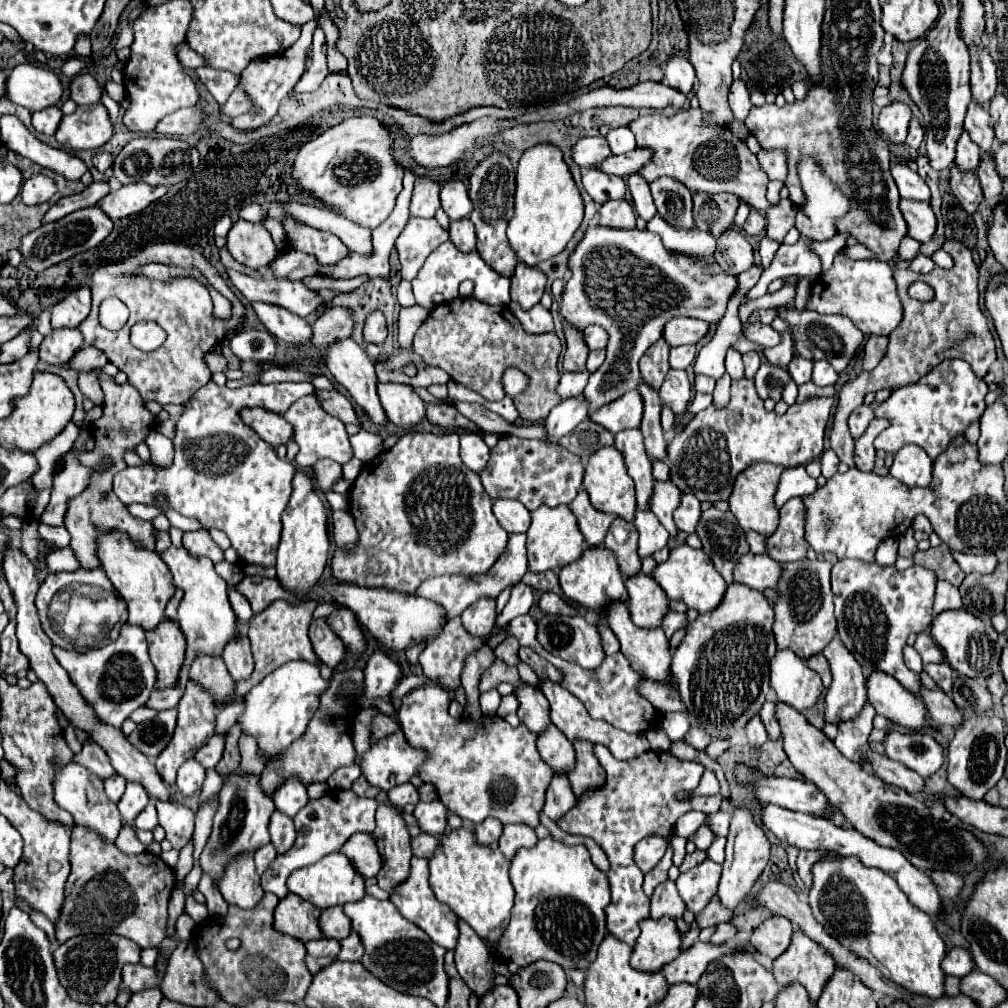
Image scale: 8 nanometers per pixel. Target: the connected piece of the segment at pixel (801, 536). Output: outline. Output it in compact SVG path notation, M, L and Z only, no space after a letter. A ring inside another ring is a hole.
M799 497L787 501L781 509L781 523L777 531L765 539L767 555L779 563L793 563L807 559L807 539L803 529L803 503Z

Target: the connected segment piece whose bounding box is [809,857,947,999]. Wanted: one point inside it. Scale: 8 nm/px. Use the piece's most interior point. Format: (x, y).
(863, 908)

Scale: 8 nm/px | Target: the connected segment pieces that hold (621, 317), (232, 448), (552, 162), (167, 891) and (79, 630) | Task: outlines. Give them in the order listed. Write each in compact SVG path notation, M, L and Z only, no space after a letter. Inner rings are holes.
M591 227L587 229L583 241L577 245L573 255L569 257L569 269L571 269L571 279L565 285L563 291L563 305L561 305L561 315L569 321L575 323L575 327L585 329L587 325L599 325L607 331L609 341L607 341L607 359L603 365L589 375L587 387L583 391L587 405L589 405L589 415L619 399L631 389L637 389L641 383L641 373L639 373L639 359L661 337L663 323L673 317L697 317L699 309L705 309L705 315L699 315L707 323L715 325L725 313L727 299L735 291L735 277L727 275L717 263L709 269L697 265L693 259L669 253L661 239L655 233L649 231L617 231L617 229L607 229L607 227Z
M209 381L185 403L185 411L177 421L173 465L169 469L155 469L155 465L127 467L113 479L115 495L125 505L155 505L155 495L165 493L169 507L177 513L199 521L205 531L223 531L243 565L275 567L281 513L289 503L295 465L279 459L275 447L245 427L239 411L259 405L281 415L291 403L313 391L315 387L311 383L257 383L229 389Z
M537 143L529 147L517 167L517 189L515 189L515 217L509 221L507 237L511 249L519 261L529 267L539 265L545 259L559 255L577 227L583 221L583 199L573 181L563 153L551 143Z
M75 827L71 833L71 875L65 883L65 903L59 921L55 923L57 941L65 943L67 939L79 933L117 933L127 939L133 939L139 947L159 947L167 933L167 903L175 887L173 869L153 853L125 855L115 845L103 843L103 839L89 831L87 827Z
M79 569L71 573L49 573L39 587L39 593L35 597L35 605L39 611L39 619L43 623L43 631L47 637L53 641L57 647L65 649L91 649L91 647L101 647L109 631L115 623L115 619L107 619L111 615L121 615L121 597L113 589L113 585L105 579L101 573L103 569ZM97 571L97 573L93 573ZM115 603L115 605L113 605Z

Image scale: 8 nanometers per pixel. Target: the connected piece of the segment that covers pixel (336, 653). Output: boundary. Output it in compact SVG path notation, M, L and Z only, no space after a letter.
M313 619L309 627L309 637L313 643L313 651L319 655L323 663L329 667L339 667L347 657L345 643L327 627L325 619Z

